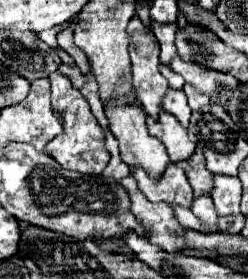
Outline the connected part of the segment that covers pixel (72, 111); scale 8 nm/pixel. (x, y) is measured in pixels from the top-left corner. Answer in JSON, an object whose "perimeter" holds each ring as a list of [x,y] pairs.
{"perimeter":[[[52,72],[48,78],[52,84],[52,106],[64,120],[64,132],[48,142],[46,152],[68,170],[76,170],[82,174],[100,174],[110,162],[110,154],[104,144],[106,130],[96,122],[86,98],[68,82],[68,78],[64,78],[64,74]]]}

